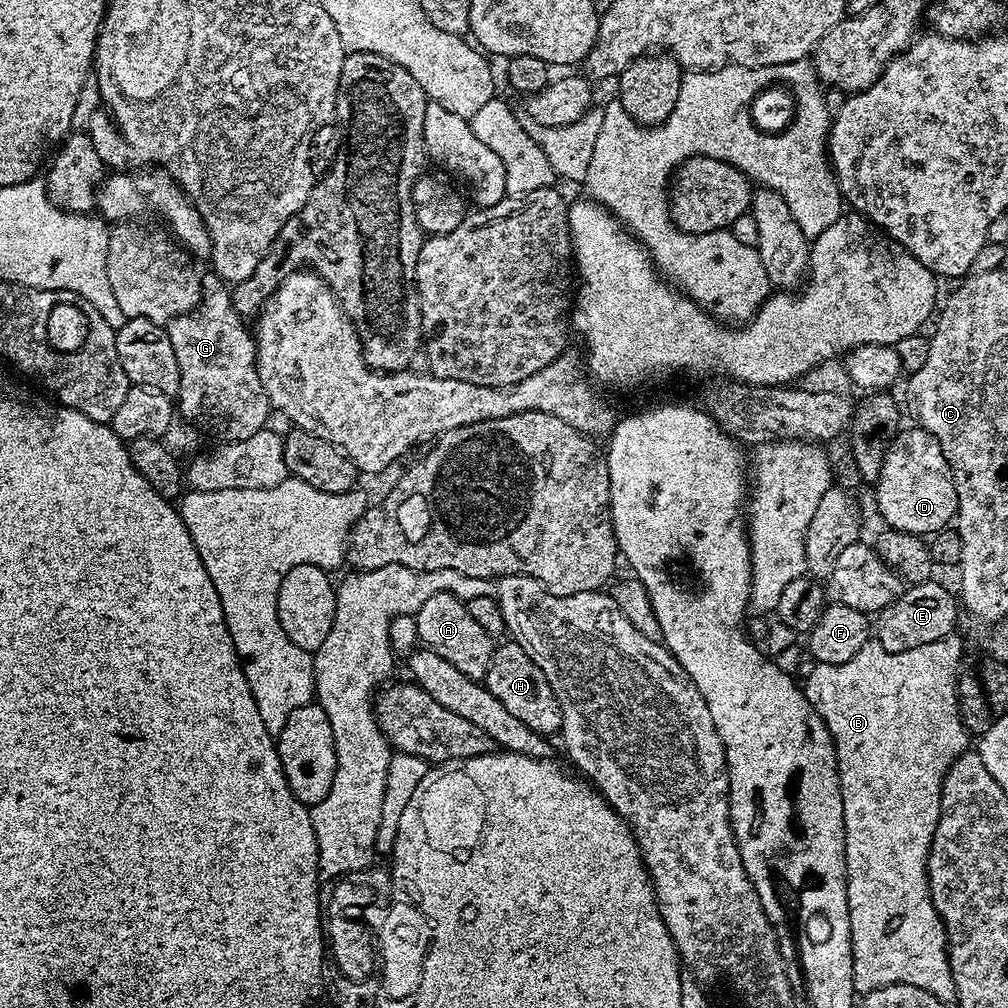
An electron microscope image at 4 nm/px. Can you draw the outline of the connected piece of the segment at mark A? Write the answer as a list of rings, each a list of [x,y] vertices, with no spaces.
[[[449,592],[434,594],[434,598],[426,598],[426,602],[422,602],[415,618],[420,644],[427,651],[446,658],[450,666],[458,666],[458,670],[462,670],[462,674],[471,680],[483,681],[484,675],[490,670],[494,640],[486,634],[486,630],[482,630],[482,626],[478,626],[478,622],[474,622],[474,618],[470,618],[470,610],[465,601]]]

